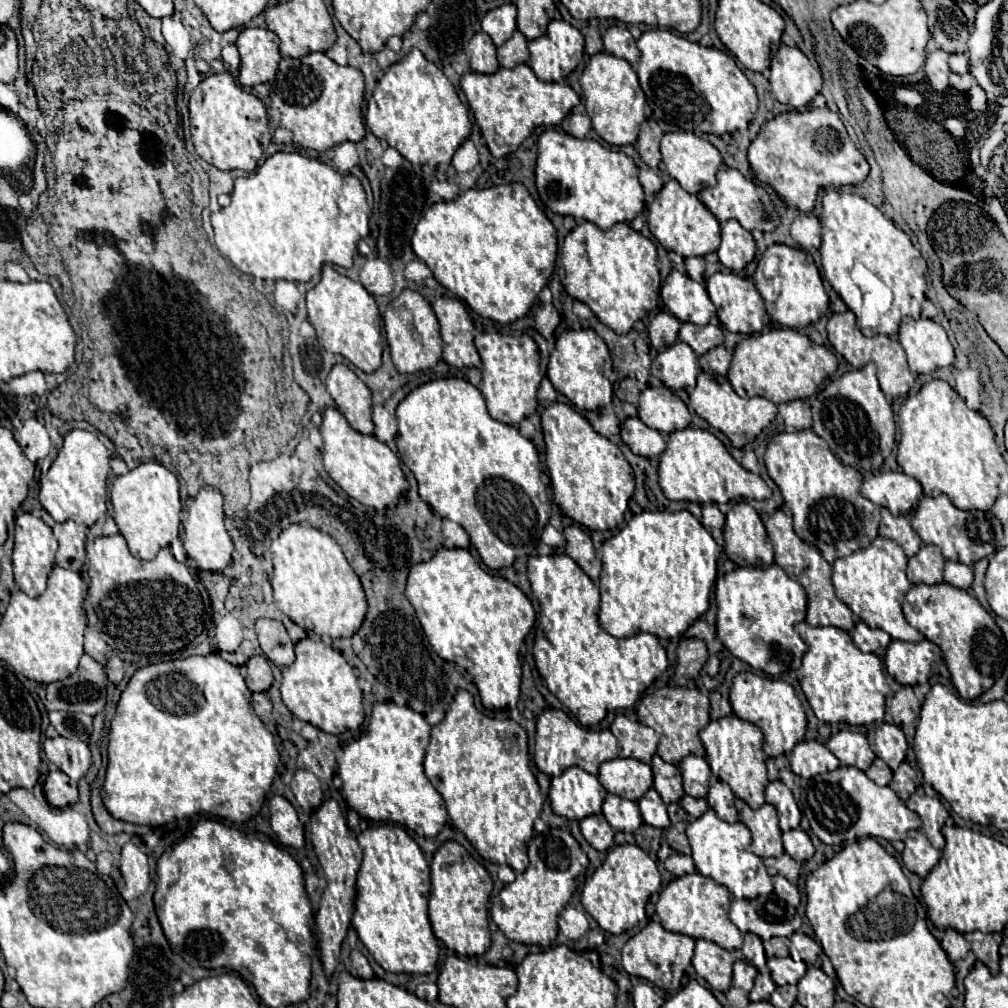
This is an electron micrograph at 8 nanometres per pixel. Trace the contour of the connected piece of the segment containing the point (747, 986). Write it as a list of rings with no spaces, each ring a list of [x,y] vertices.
[[[735,960],[735,966],[733,966],[733,986],[741,988],[745,992],[751,992],[755,976],[757,976],[757,970],[753,966],[745,964],[743,960]]]

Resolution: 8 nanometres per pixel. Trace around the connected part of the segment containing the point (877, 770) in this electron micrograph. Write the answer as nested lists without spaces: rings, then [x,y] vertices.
[[[875,760],[873,764],[871,764],[871,768],[865,772],[875,784],[879,784],[879,786],[887,786],[889,782],[891,782],[891,778],[893,778],[893,772],[891,772],[891,768],[883,762],[883,760]]]

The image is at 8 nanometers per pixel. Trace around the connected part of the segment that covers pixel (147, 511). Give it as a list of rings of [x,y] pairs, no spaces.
[[[159,462],[139,464],[123,476],[117,476],[111,486],[113,520],[119,532],[125,536],[127,546],[133,556],[141,560],[153,560],[157,552],[177,538],[181,524],[181,500],[179,500],[179,480]]]

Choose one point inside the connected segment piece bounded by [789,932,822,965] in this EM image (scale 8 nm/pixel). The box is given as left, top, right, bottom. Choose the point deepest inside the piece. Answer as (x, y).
(807, 947)

